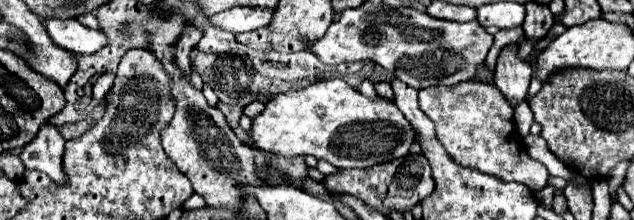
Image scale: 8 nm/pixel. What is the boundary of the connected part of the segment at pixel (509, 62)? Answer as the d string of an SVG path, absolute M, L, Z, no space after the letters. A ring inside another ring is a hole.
M508 45L506 49L502 49L496 63L494 83L502 91L502 95L510 99L510 105L516 107L526 99L530 79L532 79L532 67L516 57L516 45Z

